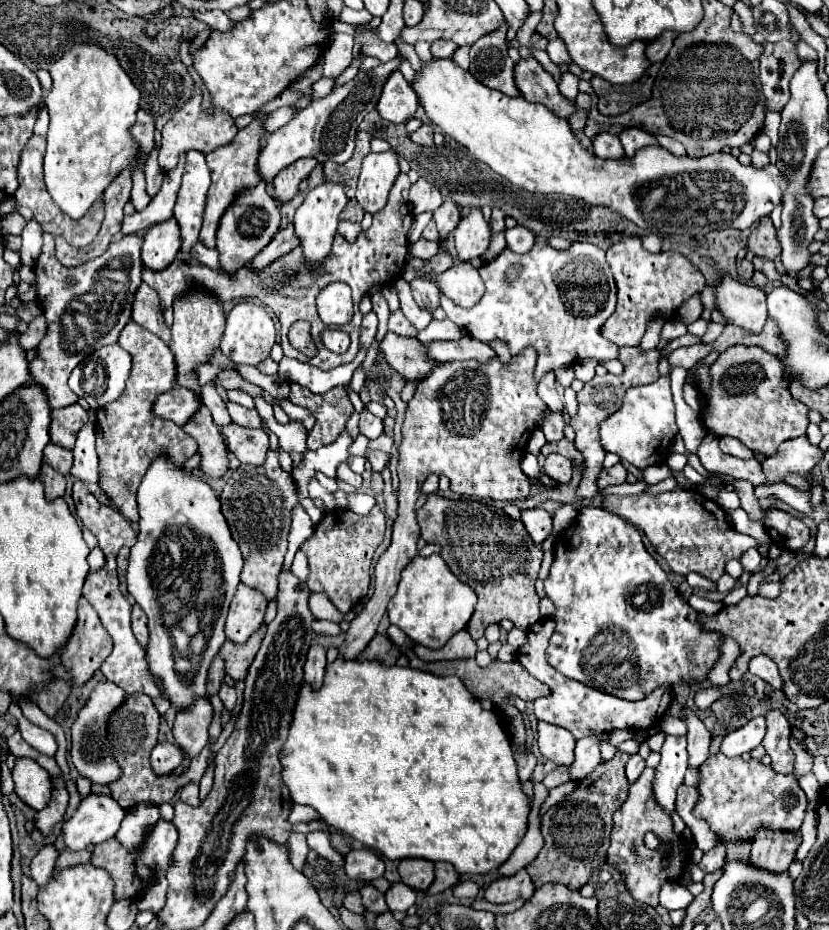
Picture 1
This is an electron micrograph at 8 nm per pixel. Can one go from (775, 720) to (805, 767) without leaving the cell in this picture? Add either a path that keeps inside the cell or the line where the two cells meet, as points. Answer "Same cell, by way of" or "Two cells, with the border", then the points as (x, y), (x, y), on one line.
Two cells, with the border (791, 738), (790, 746), (792, 746), (793, 751), (795, 752), (796, 759), (796, 773), (794, 775)

